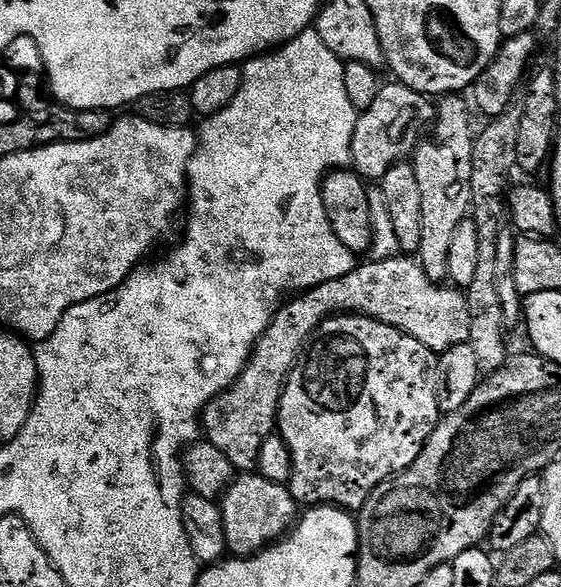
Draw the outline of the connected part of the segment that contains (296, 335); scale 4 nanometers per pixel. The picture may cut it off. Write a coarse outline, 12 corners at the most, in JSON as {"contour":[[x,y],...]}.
{"contour":[[412,256],[368,260],[285,301],[203,437],[256,470],[280,397],[327,318],[363,314],[439,355],[467,297]]}

